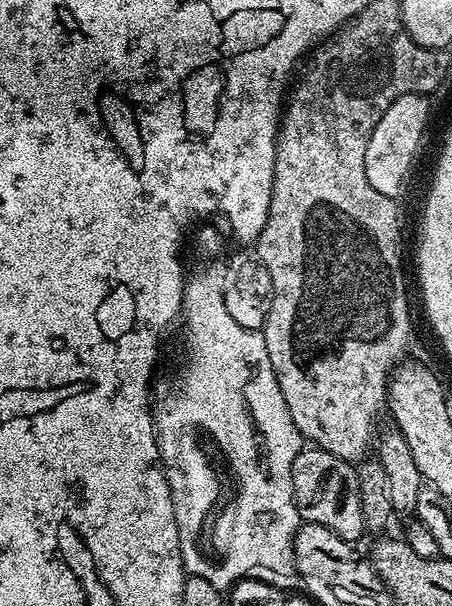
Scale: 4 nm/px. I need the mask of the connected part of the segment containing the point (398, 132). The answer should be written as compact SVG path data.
M404 94L387 108L371 134L365 155L368 182L377 192L398 199L413 170L427 122L430 99L424 94Z

